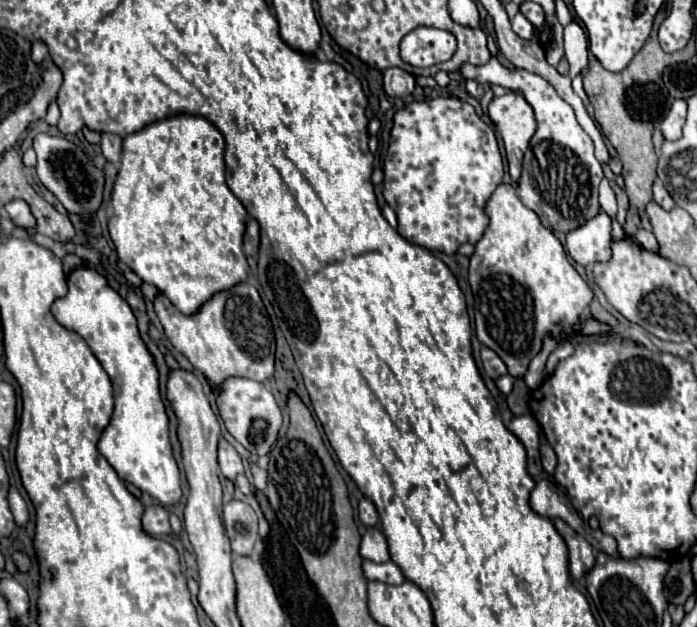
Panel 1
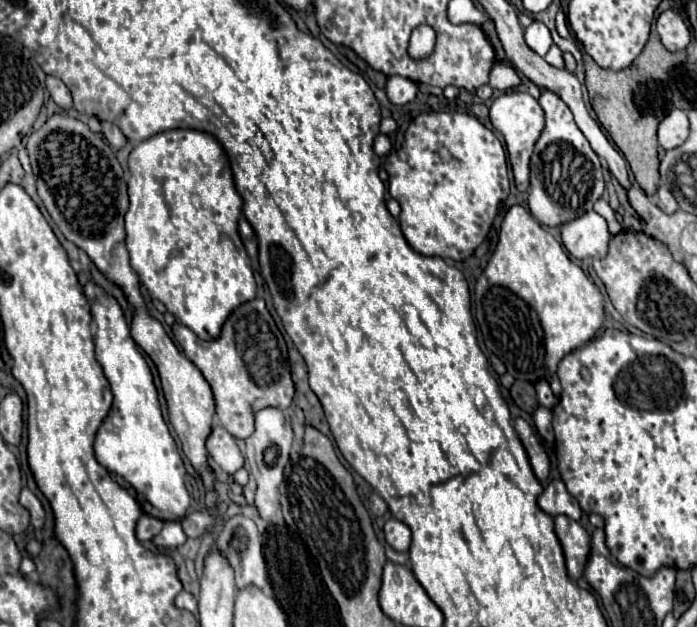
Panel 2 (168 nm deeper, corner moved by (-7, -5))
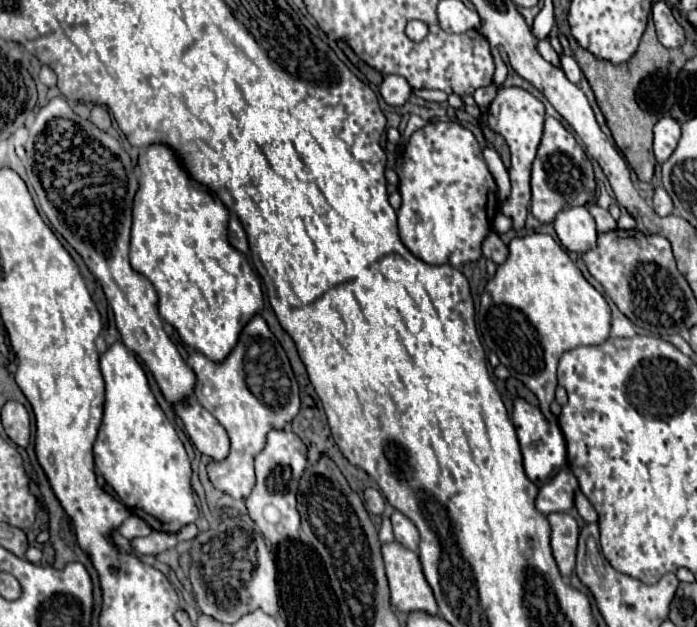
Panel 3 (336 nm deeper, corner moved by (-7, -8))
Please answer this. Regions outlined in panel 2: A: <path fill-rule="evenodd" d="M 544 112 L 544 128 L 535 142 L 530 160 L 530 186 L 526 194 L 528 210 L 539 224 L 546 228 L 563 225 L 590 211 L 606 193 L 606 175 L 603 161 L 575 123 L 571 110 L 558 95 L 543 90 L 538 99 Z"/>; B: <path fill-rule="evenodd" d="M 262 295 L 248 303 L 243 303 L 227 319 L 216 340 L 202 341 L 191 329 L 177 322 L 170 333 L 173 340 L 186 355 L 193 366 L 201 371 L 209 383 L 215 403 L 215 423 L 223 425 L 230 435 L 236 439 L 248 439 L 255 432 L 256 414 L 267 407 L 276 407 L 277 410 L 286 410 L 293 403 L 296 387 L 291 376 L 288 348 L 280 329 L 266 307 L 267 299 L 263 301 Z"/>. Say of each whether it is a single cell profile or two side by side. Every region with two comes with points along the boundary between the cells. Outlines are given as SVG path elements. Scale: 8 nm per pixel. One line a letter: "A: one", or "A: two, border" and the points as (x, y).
A: one
B: one

